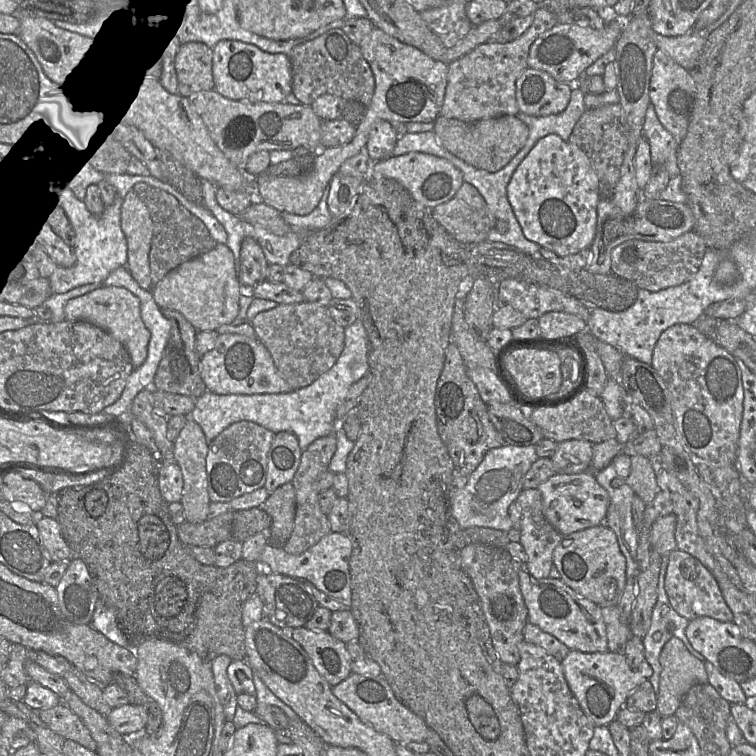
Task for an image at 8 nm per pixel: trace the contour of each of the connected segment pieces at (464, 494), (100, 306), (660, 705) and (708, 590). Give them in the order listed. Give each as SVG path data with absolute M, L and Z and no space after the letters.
M506 444L490 449L478 467L468 476L466 485L450 497L452 515L460 528L463 530L476 526L493 528L506 532L510 541L519 542L520 530L513 529L508 509L524 489L524 477L538 458L534 445Z
M102 285L89 293L68 300L64 306L64 314L66 320L86 321L112 335L124 345L134 368L141 366L146 360L150 332L142 321L139 299L126 288Z
M675 637L664 645L659 661L662 670L657 693L657 712L662 717L675 715L692 686L708 683L707 672L703 662Z
M676 549L668 555L665 590L672 608L689 621L710 617L720 622L733 622L733 613L726 604L715 577L689 553Z

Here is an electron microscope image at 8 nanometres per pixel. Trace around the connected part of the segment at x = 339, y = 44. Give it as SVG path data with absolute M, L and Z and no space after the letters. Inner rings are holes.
M332 29L318 38L293 48L289 53L292 69L292 94L300 104L310 106L319 96L336 95L358 100L367 107L375 92L375 78L370 65L356 45L341 29Z

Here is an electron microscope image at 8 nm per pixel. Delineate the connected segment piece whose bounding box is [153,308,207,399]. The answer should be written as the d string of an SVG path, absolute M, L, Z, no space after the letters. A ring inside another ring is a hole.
M161 308L161 313L170 321L171 331L154 376L153 388L169 393L187 395L197 399L207 390L200 375L201 356L197 352L195 343L198 331L176 310Z

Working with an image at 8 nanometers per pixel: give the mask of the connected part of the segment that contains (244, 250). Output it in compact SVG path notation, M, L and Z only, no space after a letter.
M246 237L241 243L239 280L243 288L254 288L267 280L267 263L259 243Z

